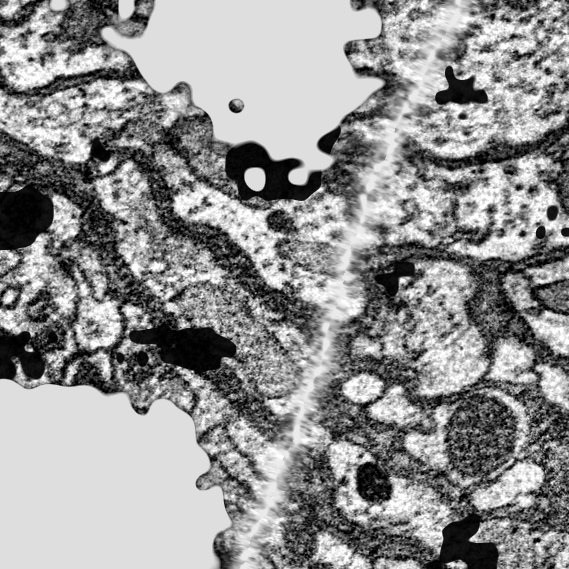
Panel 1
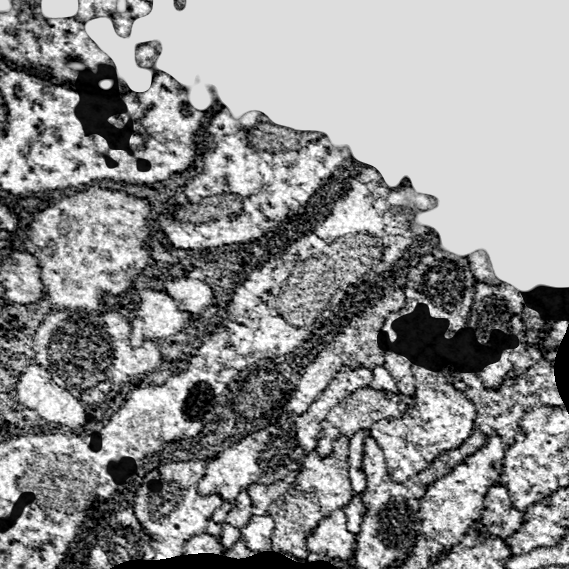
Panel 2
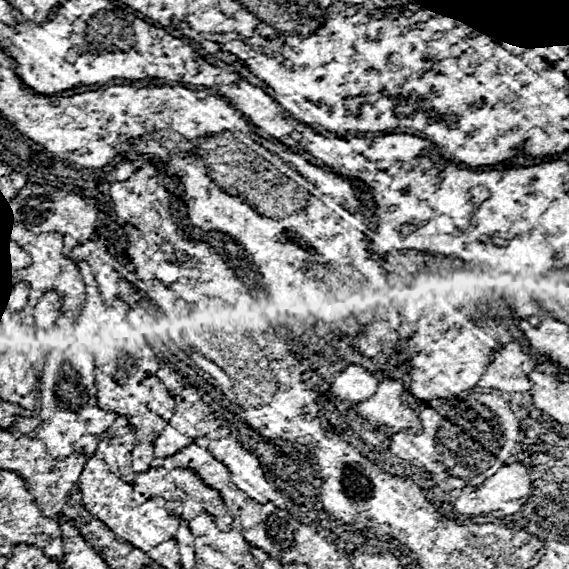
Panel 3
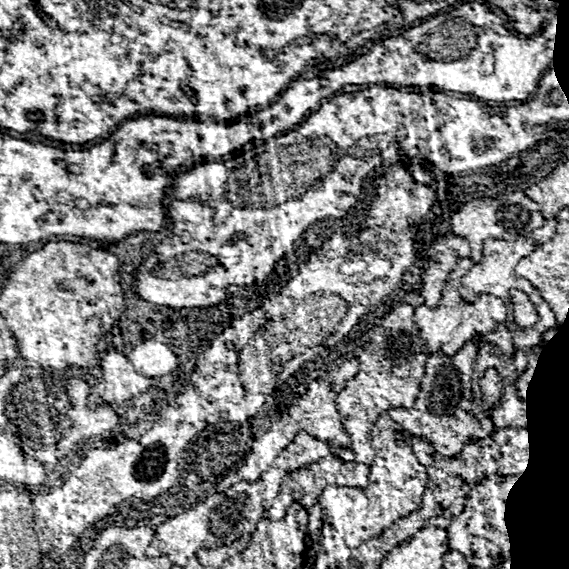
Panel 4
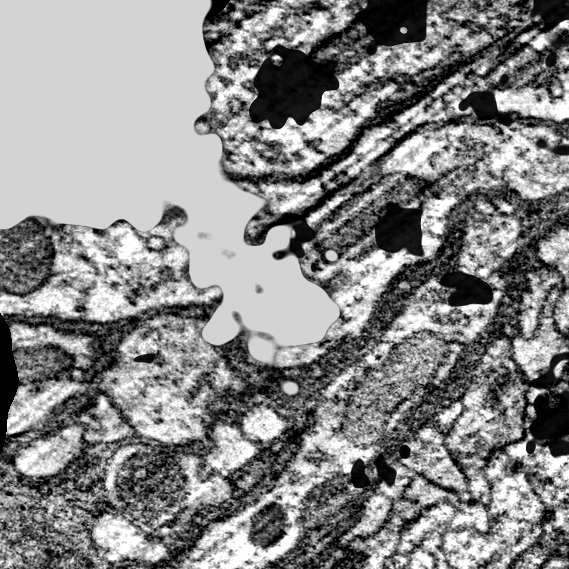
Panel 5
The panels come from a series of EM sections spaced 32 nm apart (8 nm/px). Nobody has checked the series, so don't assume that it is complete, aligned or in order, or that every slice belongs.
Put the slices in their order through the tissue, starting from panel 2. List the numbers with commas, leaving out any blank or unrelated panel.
2, 4, 5, 3, 1

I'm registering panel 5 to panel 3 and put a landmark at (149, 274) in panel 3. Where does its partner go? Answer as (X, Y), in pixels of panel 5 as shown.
(488, 309)

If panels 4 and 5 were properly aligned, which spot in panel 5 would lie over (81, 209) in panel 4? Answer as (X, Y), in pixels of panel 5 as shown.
(168, 281)

